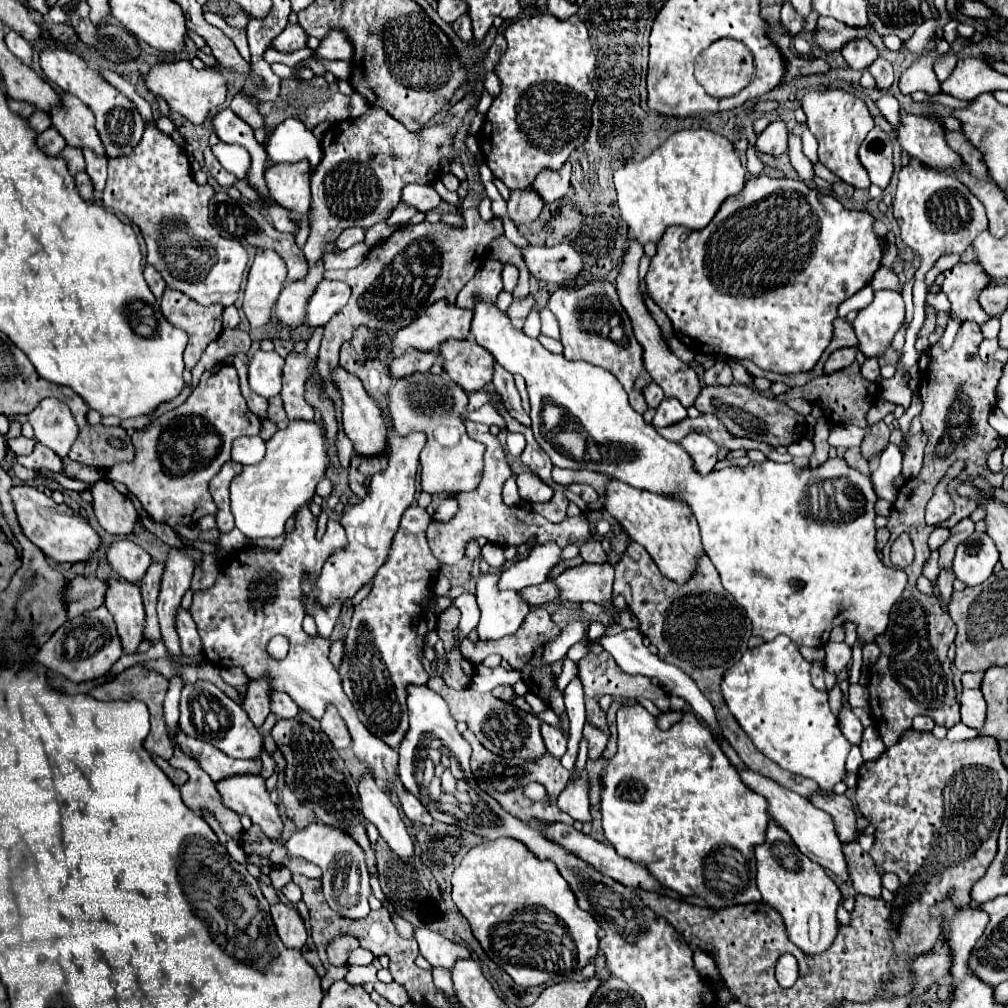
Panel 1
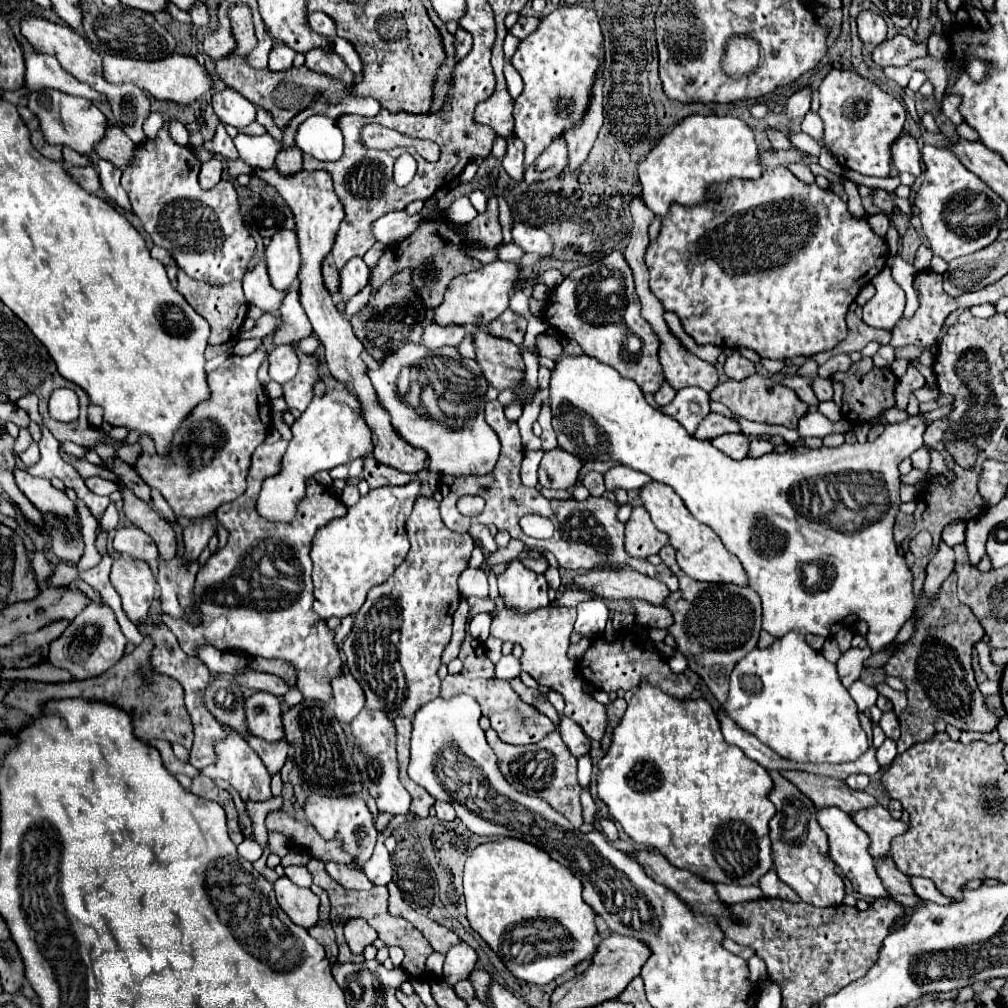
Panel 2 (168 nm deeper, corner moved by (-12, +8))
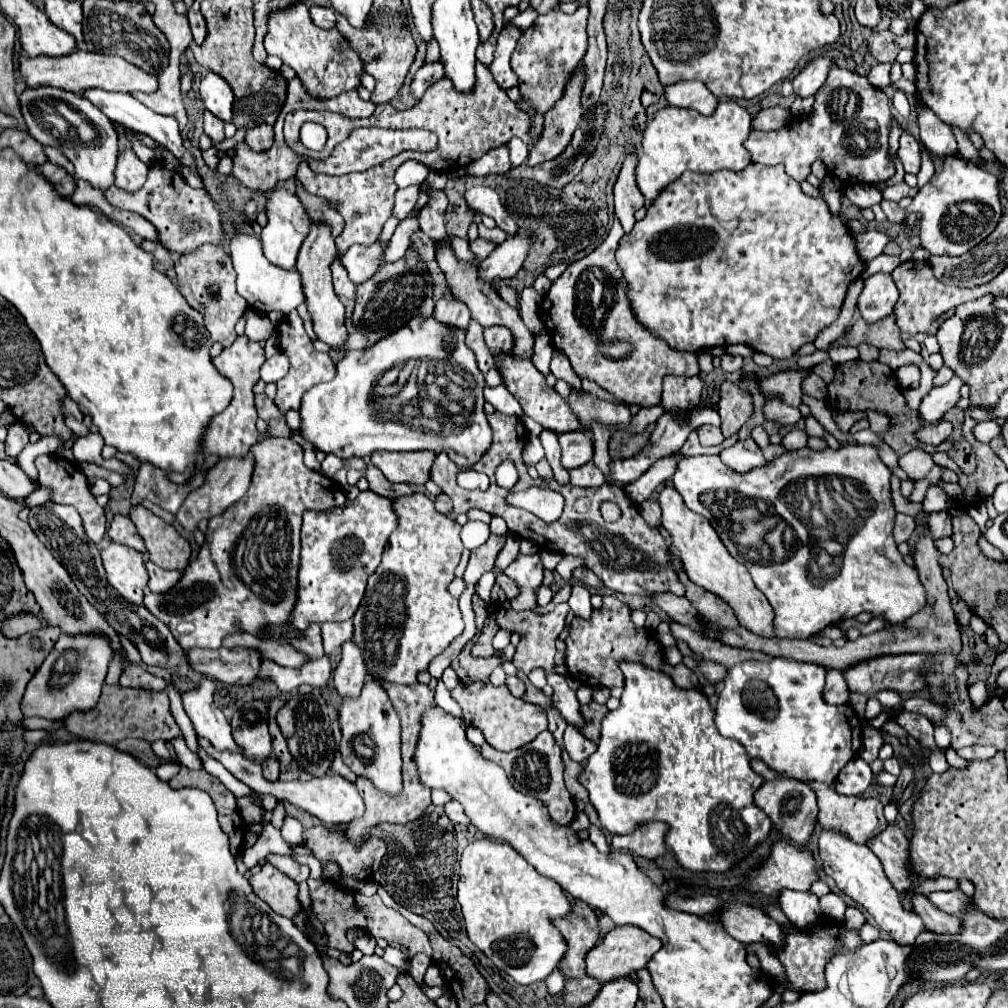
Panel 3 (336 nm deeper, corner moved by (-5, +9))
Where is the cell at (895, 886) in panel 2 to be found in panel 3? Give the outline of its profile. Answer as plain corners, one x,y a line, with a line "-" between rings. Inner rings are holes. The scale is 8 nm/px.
911,893
911,901
913,901
913,911
917,911
919,917
923,917
925,927
929,931
939,935
955,935
961,931
961,917
937,909
927,897
915,893

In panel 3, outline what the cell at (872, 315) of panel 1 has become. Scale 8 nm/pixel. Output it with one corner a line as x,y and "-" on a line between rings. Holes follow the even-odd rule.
875,273
869,279
865,279
865,289
859,295
857,309
861,311
861,317
865,321
873,323
893,311
897,297
899,297
899,291
897,291
891,275

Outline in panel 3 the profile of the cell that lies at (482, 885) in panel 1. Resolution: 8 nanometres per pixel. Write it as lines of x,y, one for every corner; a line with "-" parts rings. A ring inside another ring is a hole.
479,839
465,847
459,865
459,895
457,895
469,939
507,975
511,975
519,985
531,985
543,981
565,955
567,943
553,925
553,917
563,917
569,913
571,903
565,891
549,877
539,875
533,865
529,865
511,845
495,843
491,839

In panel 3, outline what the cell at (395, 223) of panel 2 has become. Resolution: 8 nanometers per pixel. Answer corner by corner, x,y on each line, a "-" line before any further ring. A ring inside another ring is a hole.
411,185
411,187
405,187
405,189
397,189
393,215
403,221
407,217
407,213
415,207
417,199
419,199
419,187
417,185

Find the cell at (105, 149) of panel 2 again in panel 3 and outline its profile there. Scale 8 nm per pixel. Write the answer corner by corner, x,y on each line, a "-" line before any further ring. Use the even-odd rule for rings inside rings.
123,151
117,159
117,173
115,173
115,185
125,191
137,191
143,187
147,179
149,167
139,161
139,157
133,151

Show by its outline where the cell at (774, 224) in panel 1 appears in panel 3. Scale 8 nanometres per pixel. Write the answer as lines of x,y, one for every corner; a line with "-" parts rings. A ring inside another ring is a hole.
751,163
741,171
725,169
725,171
717,171
717,173
709,173
709,175
693,173
693,171
683,173
677,181
673,181
659,193
659,197
649,205
647,215
635,223
633,231
621,237
615,259
627,281
627,297
631,301
633,315
637,317
637,321
641,325
645,325
649,329
649,333
653,333
657,339
665,341
671,349
695,353
695,351
703,351
709,347
727,347
733,343
743,343
743,345
749,345
755,351
771,355
775,359
789,359
791,355
795,355
799,351
801,345
813,343
815,337
819,335
819,331
829,327
839,317
849,283
859,279
865,269
865,263
857,255
855,243
849,235
847,225
841,221
841,217
831,215
831,211
827,209
827,203
823,199
807,197
801,191
801,185
785,173
783,165
769,167
769,165
761,165
761,163

